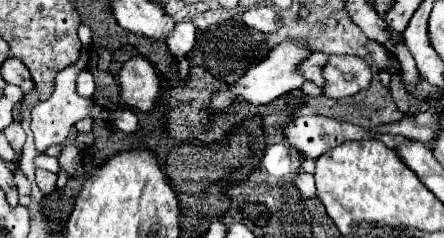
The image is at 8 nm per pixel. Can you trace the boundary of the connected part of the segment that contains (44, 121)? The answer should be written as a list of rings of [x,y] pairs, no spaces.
[[[81,50],[79,60],[77,60],[73,66],[69,66],[69,68],[65,68],[65,70],[61,70],[61,72],[57,74],[57,78],[55,78],[55,90],[53,90],[51,98],[45,100],[45,102],[37,102],[37,104],[33,106],[33,110],[31,110],[31,130],[33,130],[33,136],[35,136],[37,154],[45,154],[45,150],[47,150],[51,144],[61,144],[61,142],[65,142],[65,138],[69,136],[71,126],[73,126],[75,122],[79,122],[79,120],[83,120],[83,118],[89,116],[91,104],[75,92],[75,78],[77,78],[77,74],[87,66],[87,60],[89,60],[87,50]]]

